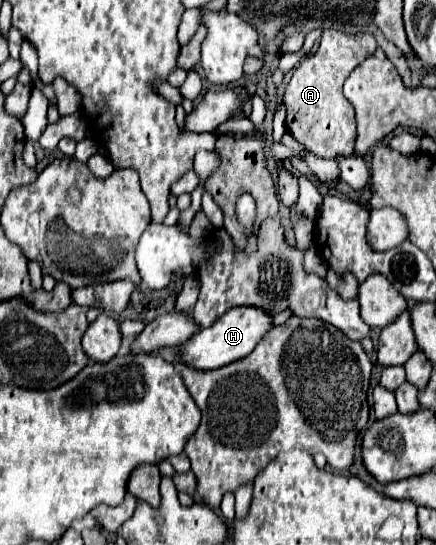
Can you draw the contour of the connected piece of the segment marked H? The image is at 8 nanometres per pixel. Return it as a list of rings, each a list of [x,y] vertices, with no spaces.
[[[236,306],[230,312],[226,312],[220,320],[216,320],[212,326],[202,328],[196,336],[192,336],[184,344],[182,360],[188,362],[188,366],[194,366],[198,370],[212,370],[212,368],[226,366],[228,362],[246,358],[272,326],[274,326],[274,316],[264,308]]]

